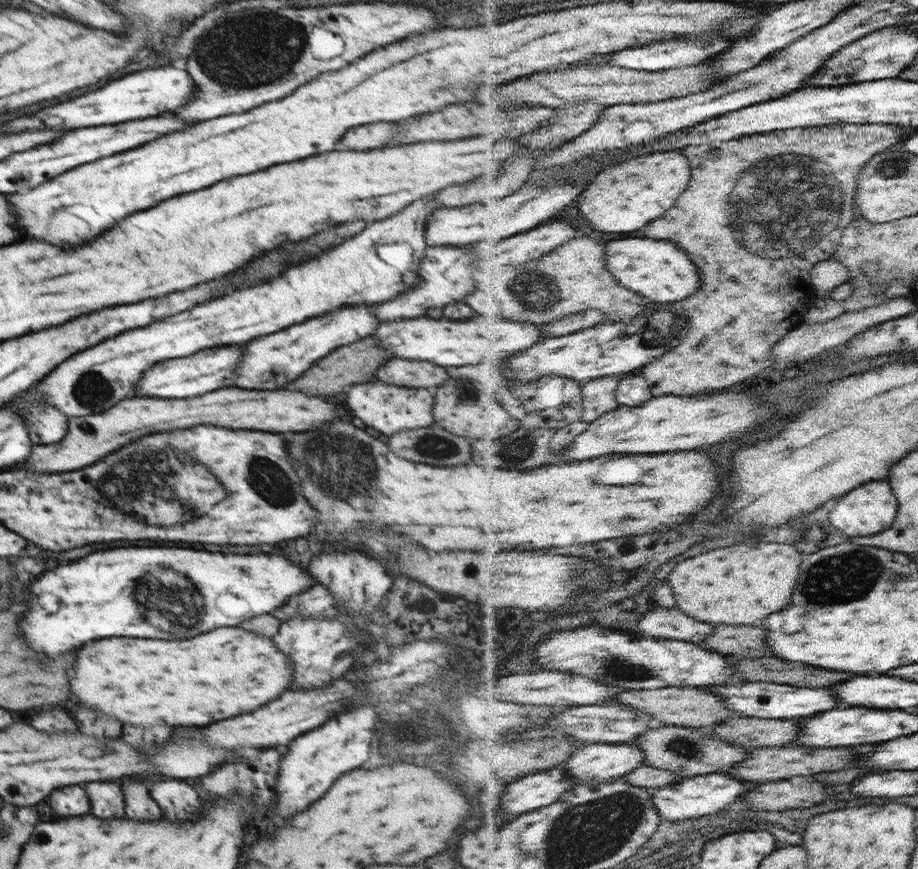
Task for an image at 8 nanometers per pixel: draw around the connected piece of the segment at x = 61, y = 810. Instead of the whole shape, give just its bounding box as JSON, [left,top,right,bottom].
[50,786,90,818]

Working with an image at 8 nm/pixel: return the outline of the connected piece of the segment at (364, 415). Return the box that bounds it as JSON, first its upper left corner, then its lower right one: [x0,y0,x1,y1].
[346,382,434,436]

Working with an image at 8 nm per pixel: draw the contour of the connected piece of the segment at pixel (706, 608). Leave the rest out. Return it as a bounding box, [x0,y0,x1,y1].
[670,544,804,624]

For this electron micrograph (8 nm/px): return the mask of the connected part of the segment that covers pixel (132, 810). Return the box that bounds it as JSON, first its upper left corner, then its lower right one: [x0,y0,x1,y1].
[124,780,162,820]

